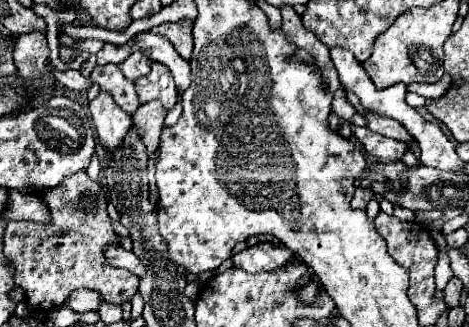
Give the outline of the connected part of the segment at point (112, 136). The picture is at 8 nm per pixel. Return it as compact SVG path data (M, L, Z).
M101 92L93 102L89 102L89 110L101 146L105 148L105 152L113 154L117 148L121 148L123 138L131 130L127 112L121 106L117 106L111 94L107 92Z

